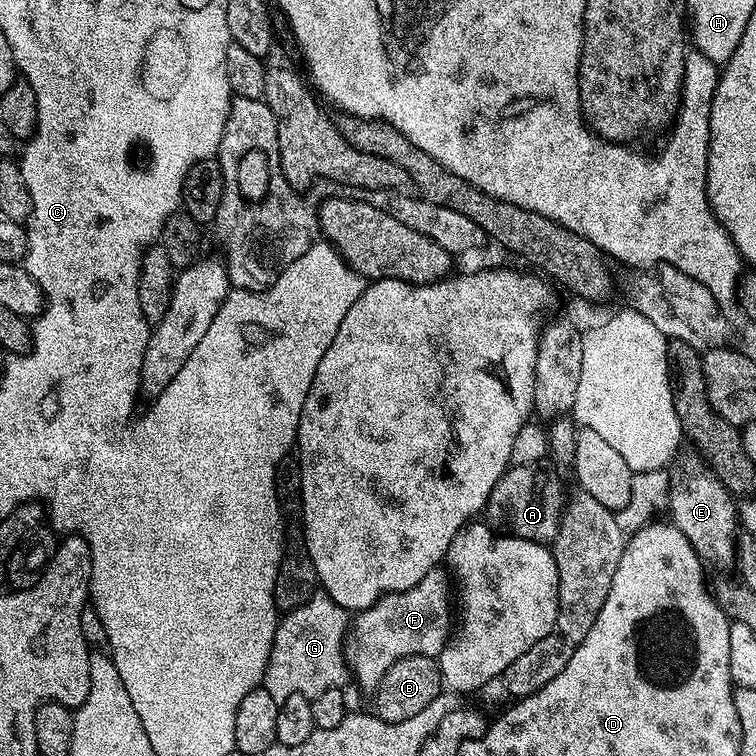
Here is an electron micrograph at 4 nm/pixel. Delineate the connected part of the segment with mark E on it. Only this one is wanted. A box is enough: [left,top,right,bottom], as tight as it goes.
[667,466,738,569]

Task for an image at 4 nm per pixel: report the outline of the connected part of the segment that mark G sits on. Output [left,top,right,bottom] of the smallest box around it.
[262,590,350,705]

